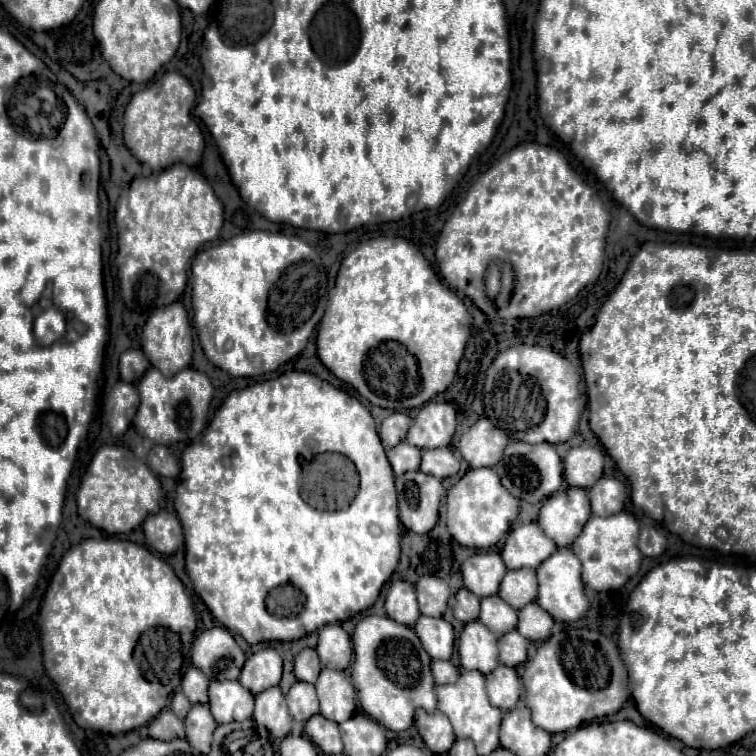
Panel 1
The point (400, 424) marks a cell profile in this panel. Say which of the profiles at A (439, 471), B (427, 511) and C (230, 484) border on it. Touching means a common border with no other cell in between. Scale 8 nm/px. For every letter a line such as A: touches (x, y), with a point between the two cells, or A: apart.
A: apart
B: apart
C: touches (379, 437)

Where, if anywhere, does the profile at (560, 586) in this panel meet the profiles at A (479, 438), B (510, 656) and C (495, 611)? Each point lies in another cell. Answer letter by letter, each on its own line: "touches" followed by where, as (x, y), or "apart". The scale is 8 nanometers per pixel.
A: apart
B: apart
C: apart

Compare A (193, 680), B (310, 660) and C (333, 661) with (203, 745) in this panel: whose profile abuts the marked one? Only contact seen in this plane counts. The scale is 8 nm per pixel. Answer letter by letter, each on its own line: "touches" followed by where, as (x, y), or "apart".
A: touches (200, 703)
B: apart
C: apart

